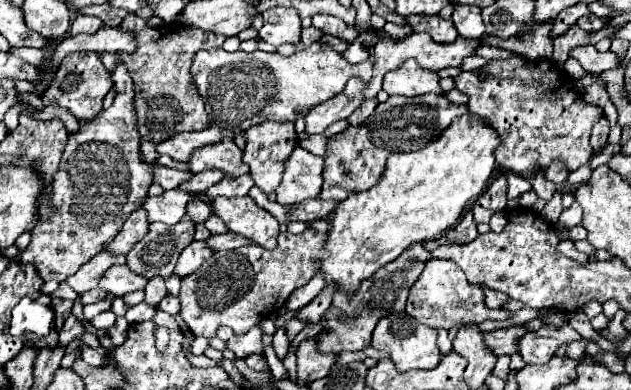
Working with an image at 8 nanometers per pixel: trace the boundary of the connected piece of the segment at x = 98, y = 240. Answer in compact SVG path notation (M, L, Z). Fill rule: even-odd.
M117 66L113 70L113 82L115 82L117 96L111 108L97 114L97 118L93 118L91 122L81 124L79 132L69 134L69 140L59 164L59 172L55 174L55 180L53 180L51 204L55 208L55 218L35 222L31 230L31 242L21 252L21 264L33 264L41 280L65 280L69 274L79 270L81 264L89 262L97 252L101 252L103 244L109 242L113 234L117 234L117 230L121 228L121 222L125 222L125 218L133 210L137 210L137 202L141 202L141 198L147 196L147 188L153 182L149 164L143 164L139 158L141 138L137 138L135 118L133 118L135 90L133 90L133 80L129 78L129 72L125 70L125 66Z

